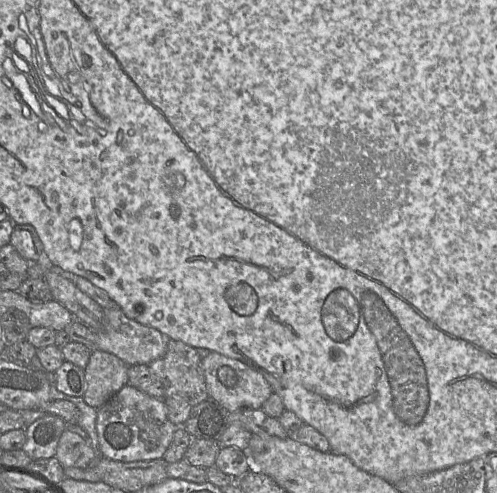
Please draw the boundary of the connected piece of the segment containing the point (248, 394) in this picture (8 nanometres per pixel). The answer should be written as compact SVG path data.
M212 351L202 358L201 364L209 397L228 412L260 409L273 392L262 374L237 359Z

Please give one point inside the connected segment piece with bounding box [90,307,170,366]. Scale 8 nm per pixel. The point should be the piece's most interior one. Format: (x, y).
(134, 343)

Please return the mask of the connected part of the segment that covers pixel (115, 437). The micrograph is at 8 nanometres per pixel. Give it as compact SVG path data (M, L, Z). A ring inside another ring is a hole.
M126 384L98 409L99 455L121 462L162 459L176 429L177 426L168 419L163 400Z

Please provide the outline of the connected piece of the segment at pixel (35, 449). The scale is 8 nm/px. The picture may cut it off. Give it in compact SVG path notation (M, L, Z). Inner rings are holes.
M45 413L25 428L26 441L21 449L32 460L54 457L59 439L67 428L68 424L64 419Z

